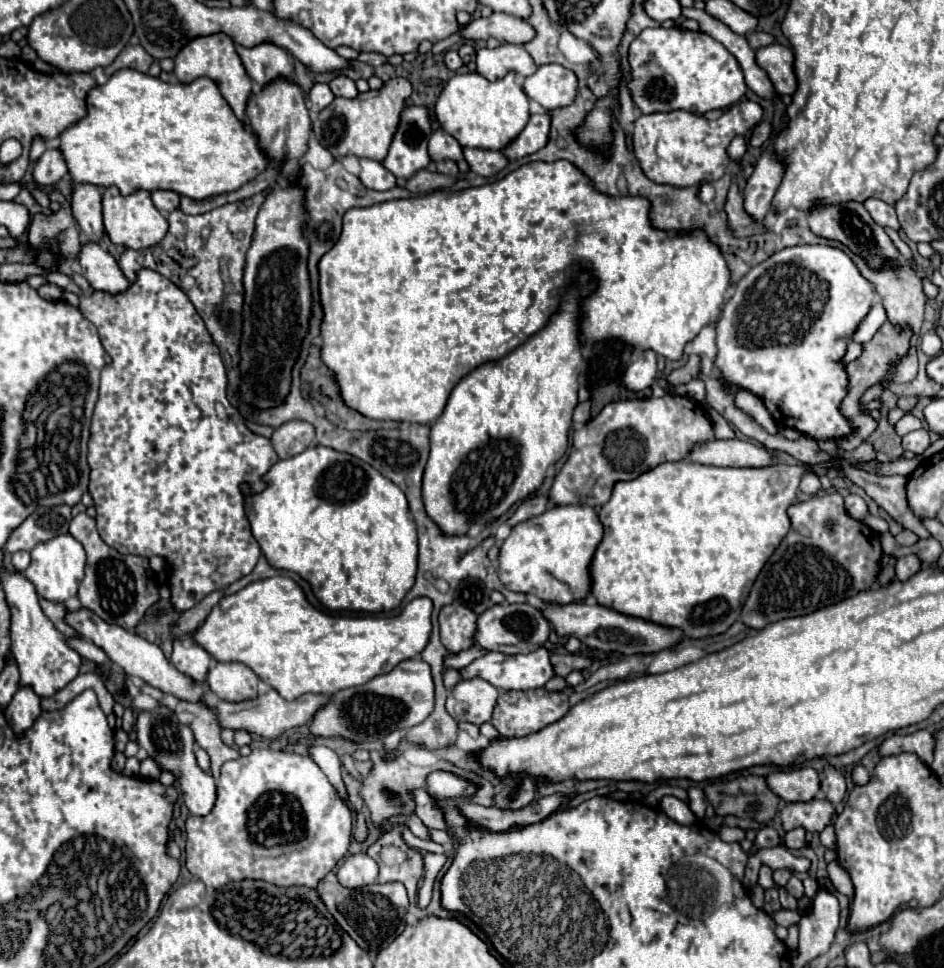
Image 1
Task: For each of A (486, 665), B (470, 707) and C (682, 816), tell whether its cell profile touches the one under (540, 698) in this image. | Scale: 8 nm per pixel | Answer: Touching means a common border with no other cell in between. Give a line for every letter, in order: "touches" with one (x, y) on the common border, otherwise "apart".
A: touches (521, 690)
B: touches (495, 706)
C: apart

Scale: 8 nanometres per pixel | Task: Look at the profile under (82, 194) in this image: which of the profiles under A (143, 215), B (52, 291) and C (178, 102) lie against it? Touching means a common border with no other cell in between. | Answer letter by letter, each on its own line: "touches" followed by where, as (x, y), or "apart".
A: touches (101, 212)
B: apart
C: touches (87, 183)

